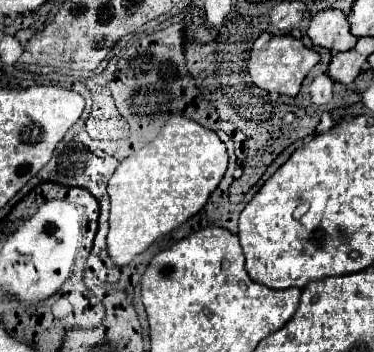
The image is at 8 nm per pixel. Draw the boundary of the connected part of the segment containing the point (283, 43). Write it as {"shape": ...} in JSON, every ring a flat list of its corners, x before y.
{"shape":[[263,33,259,35,259,39,255,41,253,49,251,49,251,57,249,57,249,75,255,87,265,89,265,91,275,91,279,95,289,95,295,97,301,89,303,79,307,77,307,73,321,61,319,53,305,47,299,39,291,37,291,35,269,35]]}

